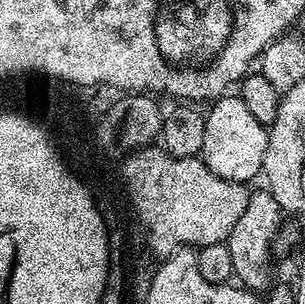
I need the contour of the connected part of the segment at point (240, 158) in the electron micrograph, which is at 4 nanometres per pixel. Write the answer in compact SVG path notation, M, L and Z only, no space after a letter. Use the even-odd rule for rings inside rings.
M225 95L213 102L207 110L205 134L199 156L206 167L227 181L251 182L251 177L261 176L266 147L268 146L268 129L242 103L239 95Z

